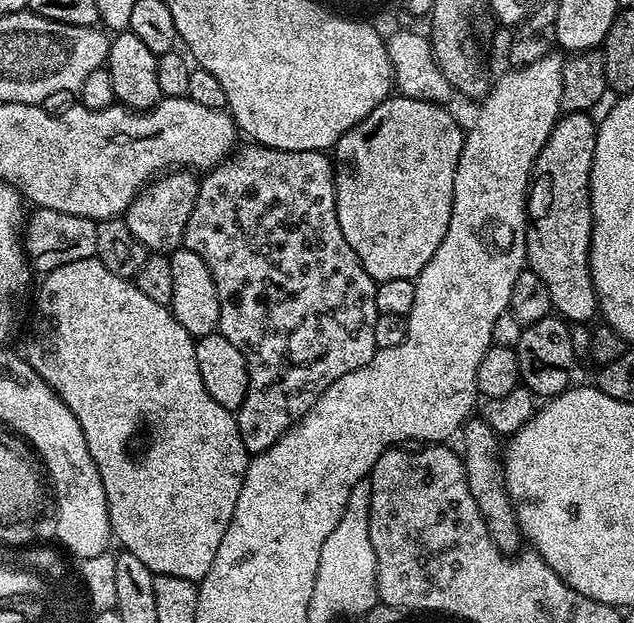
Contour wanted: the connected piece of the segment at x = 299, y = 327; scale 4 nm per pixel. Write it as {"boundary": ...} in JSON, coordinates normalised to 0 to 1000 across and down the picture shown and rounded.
{"boundary":[[[396,226],[386,228],[383,233],[374,234],[368,241],[366,247],[347,262],[342,268],[333,270],[326,276],[328,283],[320,283],[315,287],[315,308],[309,318],[309,327],[306,335],[300,342],[300,355],[293,361],[290,369],[290,388],[289,395],[298,403],[312,406],[312,413],[319,413],[328,422],[331,438],[338,445],[338,457],[344,464],[344,483],[347,485],[347,523],[344,526],[345,536],[356,541],[356,547],[363,547],[363,554],[369,554],[369,560],[375,560],[375,567],[382,567],[382,573],[388,579],[391,587],[391,629],[388,637],[382,644],[379,658],[371,661],[372,681],[379,690],[379,700],[382,701],[382,714],[393,727],[402,727],[405,724],[418,724],[426,721],[426,714],[432,714],[432,708],[438,708],[438,701],[446,692],[453,692],[461,681],[468,679],[470,674],[479,669],[479,665],[495,650],[495,644],[502,644],[505,632],[514,626],[522,615],[533,605],[539,605],[546,599],[552,599],[558,592],[571,592],[571,586],[577,586],[587,575],[591,573],[596,562],[593,549],[590,547],[590,515],[595,509],[593,496],[593,457],[595,453],[585,448],[577,438],[577,432],[565,419],[565,413],[558,406],[558,400],[552,400],[552,387],[546,387],[546,380],[539,374],[536,366],[536,356],[533,355],[533,342],[530,340],[530,276],[527,273],[527,262],[522,254],[509,242],[453,242],[451,239],[432,239],[431,236],[416,236],[410,230],[399,230]]]}

